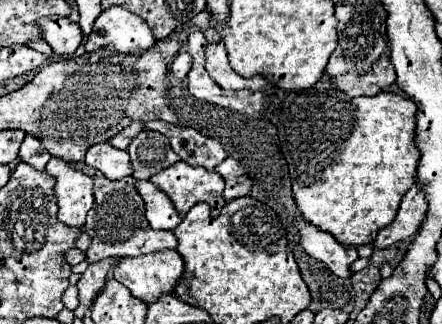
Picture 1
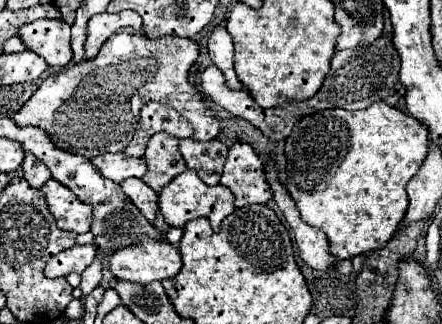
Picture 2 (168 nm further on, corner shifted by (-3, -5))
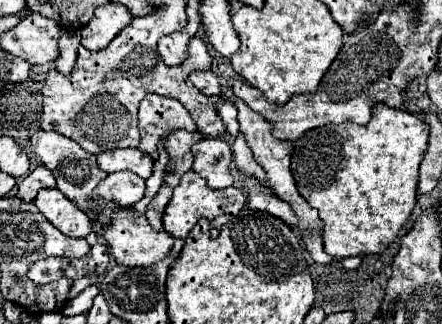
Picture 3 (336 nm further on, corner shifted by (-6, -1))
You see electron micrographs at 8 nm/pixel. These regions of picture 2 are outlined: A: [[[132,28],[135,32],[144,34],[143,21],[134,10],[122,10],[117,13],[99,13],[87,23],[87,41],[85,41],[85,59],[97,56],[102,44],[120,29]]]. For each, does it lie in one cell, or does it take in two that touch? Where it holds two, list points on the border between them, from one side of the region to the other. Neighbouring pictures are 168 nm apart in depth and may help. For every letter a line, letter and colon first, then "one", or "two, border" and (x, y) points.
A: one

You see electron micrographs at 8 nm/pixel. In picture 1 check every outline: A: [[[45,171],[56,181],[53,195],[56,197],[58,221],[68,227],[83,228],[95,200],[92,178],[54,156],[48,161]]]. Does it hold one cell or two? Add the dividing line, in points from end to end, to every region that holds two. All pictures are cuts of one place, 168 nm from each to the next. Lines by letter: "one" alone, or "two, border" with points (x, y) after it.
A: one

